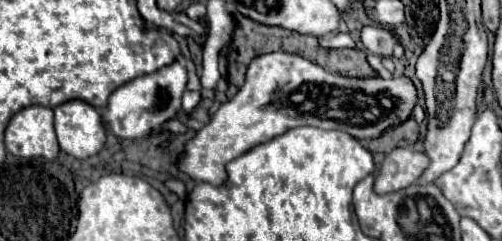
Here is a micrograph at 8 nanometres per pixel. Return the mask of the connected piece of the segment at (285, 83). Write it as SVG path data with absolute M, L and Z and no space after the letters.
M273 52L257 56L247 70L247 80L235 98L221 104L211 122L185 144L185 156L179 168L197 182L223 184L227 180L227 162L245 154L257 144L269 142L297 126L317 126L347 132L357 140L379 138L387 128L413 118L417 88L407 76L393 78L347 78L327 72L301 56Z

